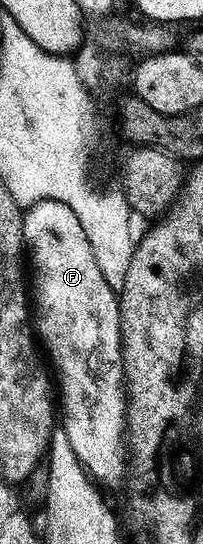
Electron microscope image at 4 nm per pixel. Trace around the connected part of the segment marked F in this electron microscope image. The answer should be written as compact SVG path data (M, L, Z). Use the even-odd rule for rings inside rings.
M40 200L24 213L23 238L34 270L32 287L32 326L39 338L62 400L62 429L92 480L101 487L116 486L128 476L127 383L124 380L124 354L121 348L120 303L117 293L106 282L98 260L90 248L89 237L77 214L64 201Z

